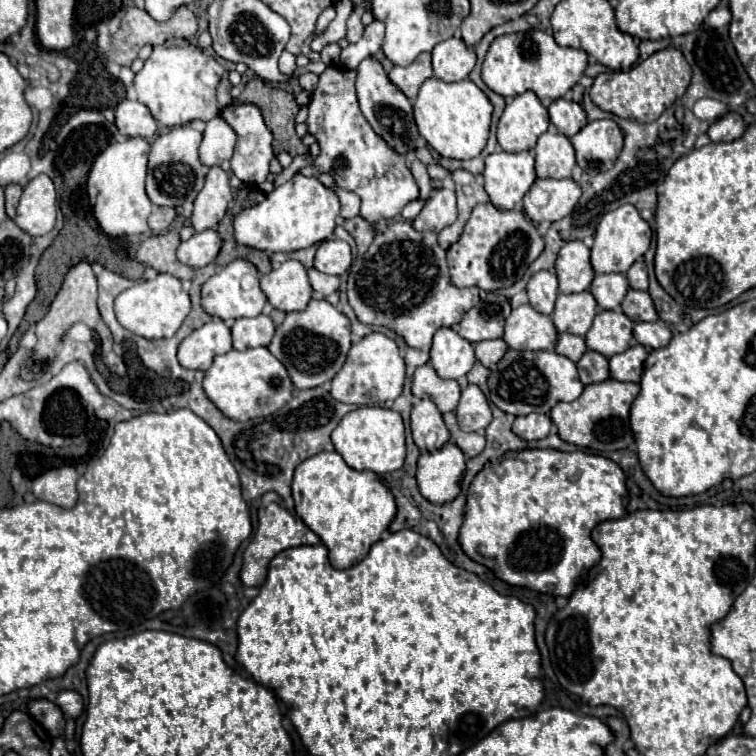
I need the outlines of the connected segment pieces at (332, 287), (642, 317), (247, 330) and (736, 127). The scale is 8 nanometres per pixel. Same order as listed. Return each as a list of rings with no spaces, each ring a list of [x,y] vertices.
[[[309,269],[309,279],[311,279],[311,285],[313,289],[319,293],[319,295],[331,295],[339,289],[341,285],[341,279],[337,275],[327,275],[327,273],[321,273],[317,269]]]
[[[629,289],[623,303],[623,313],[631,319],[631,321],[657,321],[659,315],[655,311],[653,299],[649,297],[647,291],[637,291],[637,289]]]
[[[257,315],[249,319],[237,319],[235,325],[231,327],[233,333],[233,349],[245,351],[251,347],[267,347],[269,341],[273,339],[275,325],[269,315]]]
[[[729,111],[711,123],[707,135],[711,137],[711,141],[733,141],[733,139],[739,139],[743,135],[745,127],[747,125],[745,125],[743,117],[735,111]]]

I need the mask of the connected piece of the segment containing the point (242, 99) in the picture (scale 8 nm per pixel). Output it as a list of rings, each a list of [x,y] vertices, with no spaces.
[[[257,77],[243,87],[237,103],[255,103],[263,111],[265,123],[275,139],[275,153],[287,151],[291,157],[295,157],[309,151],[309,147],[303,145],[295,133],[295,115],[299,113],[299,105],[291,93],[269,87]]]

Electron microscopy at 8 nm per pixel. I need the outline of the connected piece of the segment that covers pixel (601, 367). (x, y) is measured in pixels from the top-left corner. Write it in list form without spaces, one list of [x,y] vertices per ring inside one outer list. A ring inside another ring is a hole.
[[[587,351],[579,359],[577,369],[579,369],[579,377],[581,377],[581,383],[583,385],[601,383],[601,381],[605,381],[609,377],[607,359],[601,353],[597,353],[597,351]]]

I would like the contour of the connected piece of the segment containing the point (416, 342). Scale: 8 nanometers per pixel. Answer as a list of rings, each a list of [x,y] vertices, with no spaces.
[[[391,223],[385,233],[377,233],[371,247],[363,257],[359,257],[347,277],[347,297],[357,319],[365,325],[383,325],[405,339],[413,349],[425,349],[431,345],[433,333],[439,327],[453,327],[461,317],[479,303],[477,287],[455,287],[449,277],[449,265],[445,249],[437,241],[433,231],[415,231],[411,223]]]

